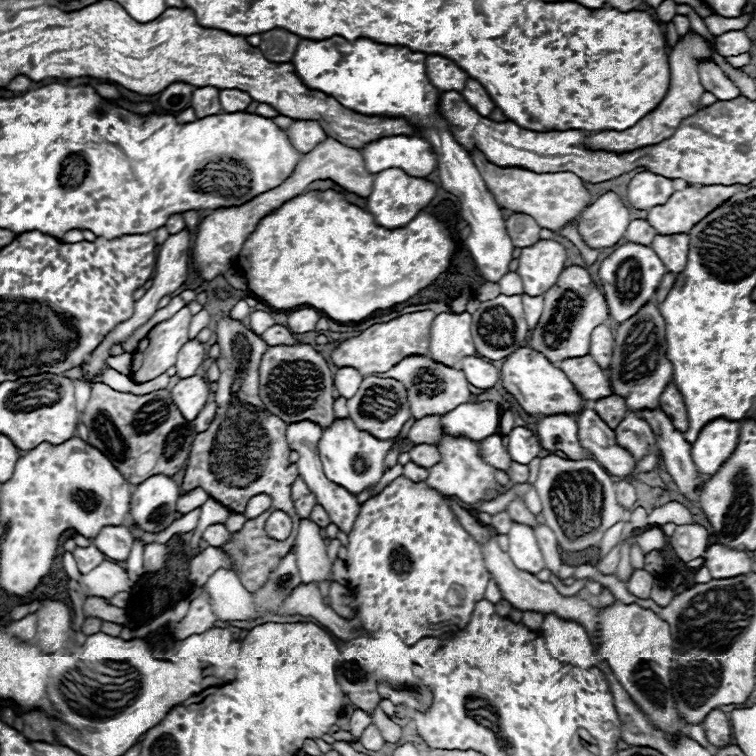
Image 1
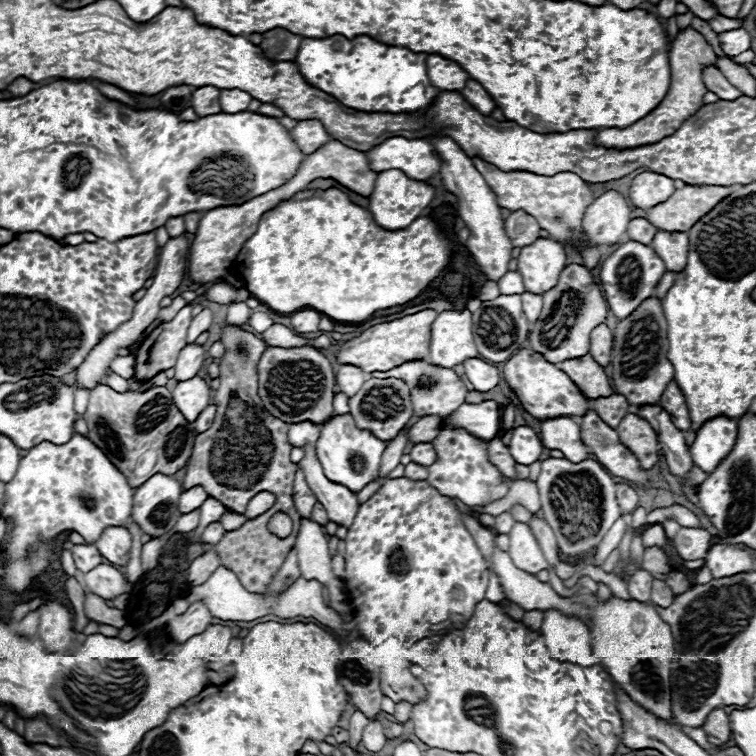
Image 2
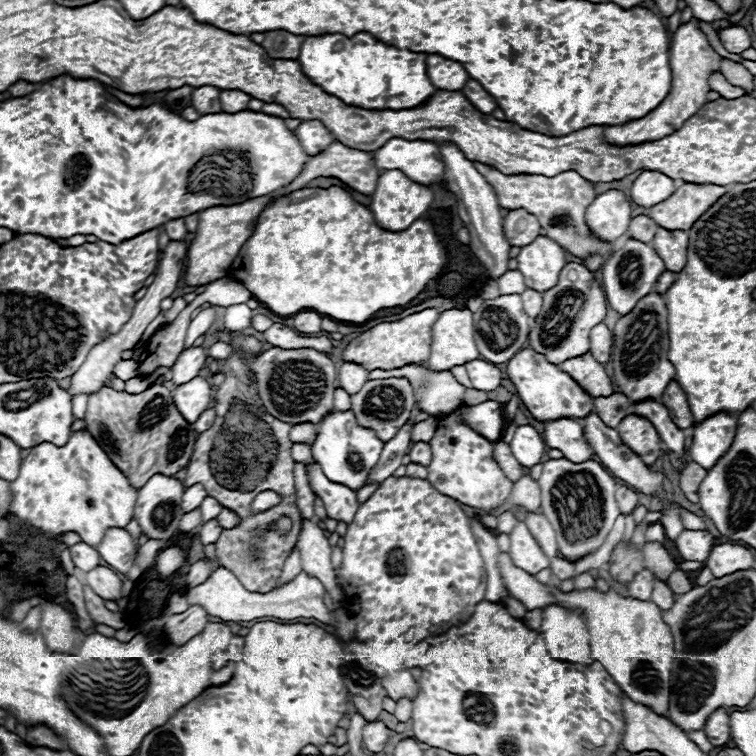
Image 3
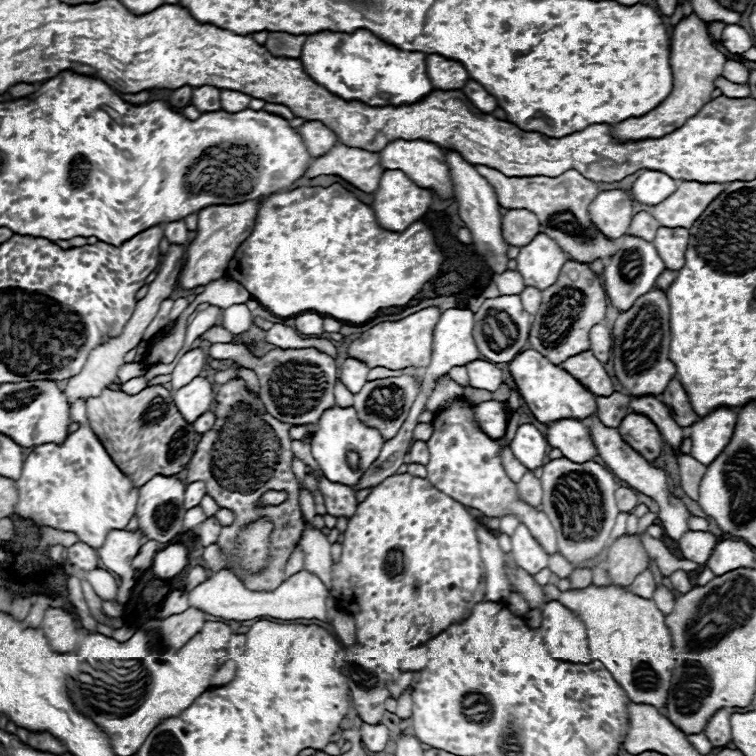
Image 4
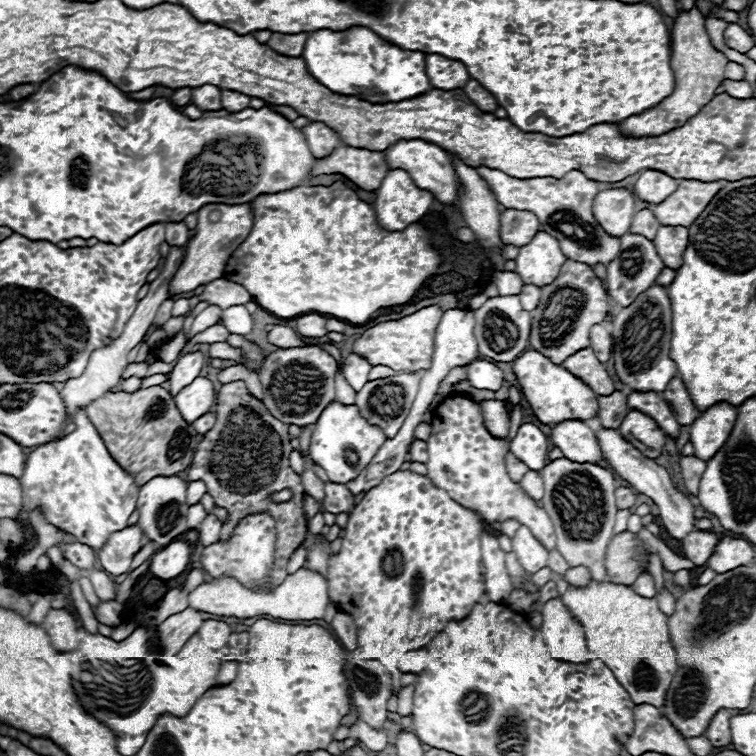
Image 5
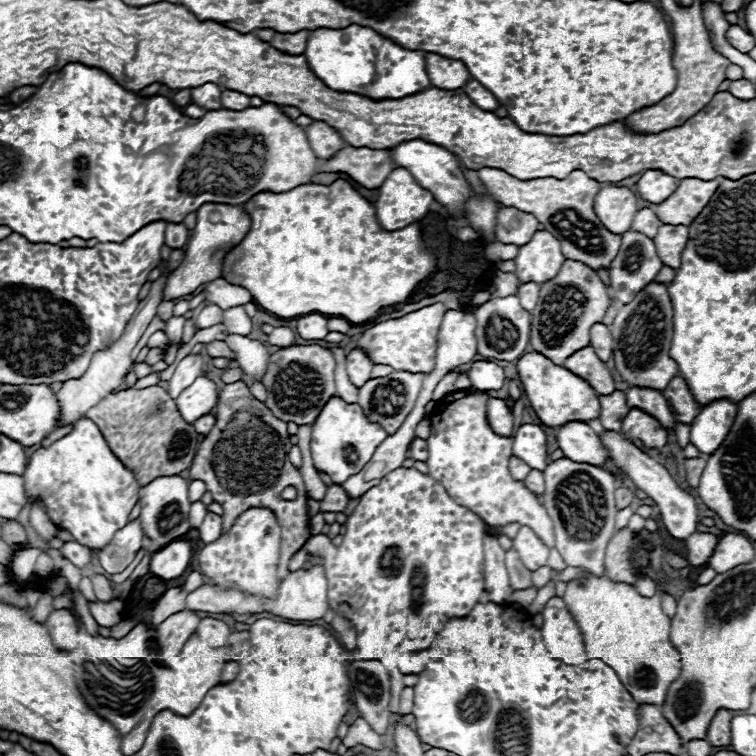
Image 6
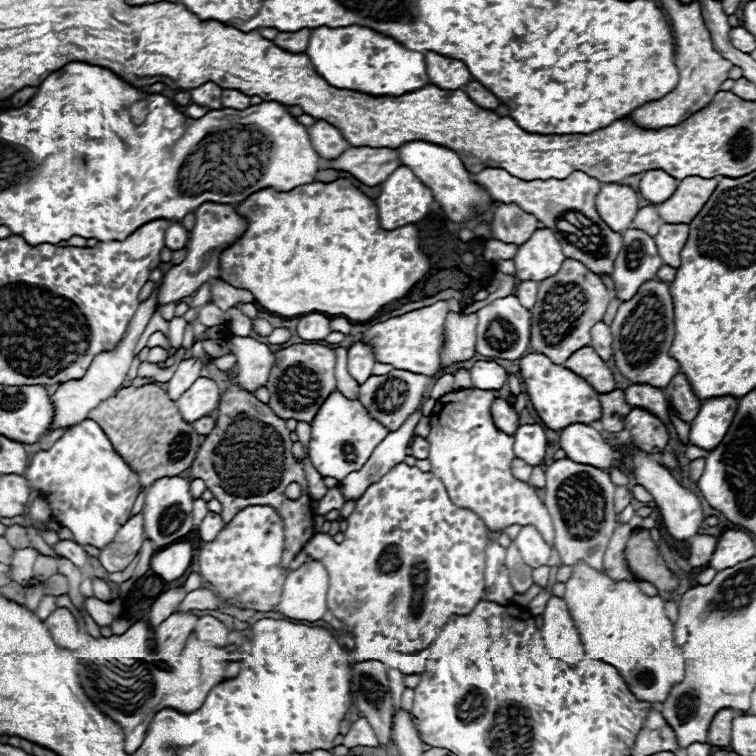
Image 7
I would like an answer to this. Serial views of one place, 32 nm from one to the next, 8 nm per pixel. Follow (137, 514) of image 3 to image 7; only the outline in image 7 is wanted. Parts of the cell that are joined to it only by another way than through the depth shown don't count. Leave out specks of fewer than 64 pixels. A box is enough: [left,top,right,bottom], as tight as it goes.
[144,476,196,550]

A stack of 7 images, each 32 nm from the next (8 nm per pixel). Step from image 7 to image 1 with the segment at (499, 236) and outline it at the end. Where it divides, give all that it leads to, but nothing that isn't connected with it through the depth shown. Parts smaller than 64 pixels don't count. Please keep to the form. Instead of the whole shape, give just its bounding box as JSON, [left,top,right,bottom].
[506,212,538,248]

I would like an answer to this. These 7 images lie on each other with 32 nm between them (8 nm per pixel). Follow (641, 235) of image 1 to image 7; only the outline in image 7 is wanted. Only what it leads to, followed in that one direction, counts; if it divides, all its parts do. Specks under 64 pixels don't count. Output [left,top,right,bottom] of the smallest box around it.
[632,206,664,236]

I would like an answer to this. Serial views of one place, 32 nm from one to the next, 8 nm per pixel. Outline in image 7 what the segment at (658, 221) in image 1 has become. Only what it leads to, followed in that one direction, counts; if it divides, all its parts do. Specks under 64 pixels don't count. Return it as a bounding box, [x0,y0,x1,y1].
[658,176,718,222]

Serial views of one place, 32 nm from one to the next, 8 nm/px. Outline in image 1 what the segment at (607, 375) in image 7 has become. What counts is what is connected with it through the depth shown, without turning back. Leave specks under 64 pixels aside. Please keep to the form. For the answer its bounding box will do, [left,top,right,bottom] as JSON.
[556,354,612,402]

